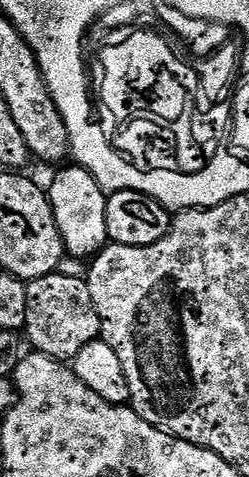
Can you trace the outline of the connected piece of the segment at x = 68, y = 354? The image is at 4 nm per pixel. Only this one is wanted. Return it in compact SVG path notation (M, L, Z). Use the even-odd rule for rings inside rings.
M65 271L49 273L29 282L26 294L28 303L24 330L26 329L26 337L30 340L31 350L55 357L57 361L70 363L80 347L88 347L88 343L99 340L102 332L100 315L96 315L92 295L81 276L69 277Z

